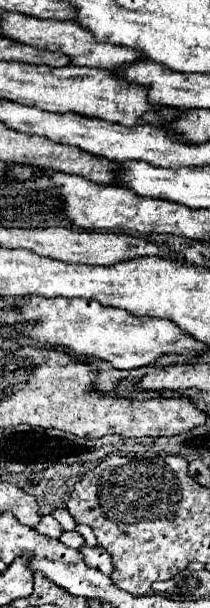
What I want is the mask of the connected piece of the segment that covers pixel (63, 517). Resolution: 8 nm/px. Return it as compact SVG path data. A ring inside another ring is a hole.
M58 509L58 513L52 513L52 517L64 527L64 531L72 531L74 527L76 527L76 523L74 523L74 519L70 517L70 513L66 511L66 509Z

